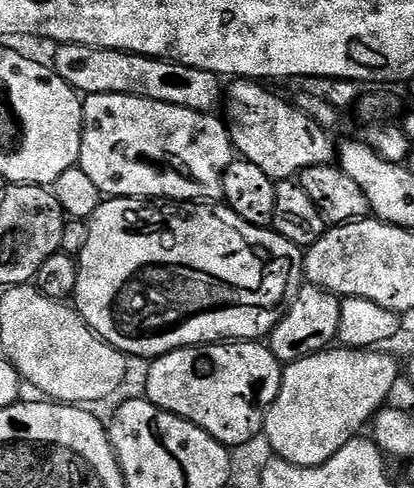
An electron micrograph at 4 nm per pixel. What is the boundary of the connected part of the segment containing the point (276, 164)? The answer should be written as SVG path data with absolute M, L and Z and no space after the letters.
M236 80L231 83L233 86L226 90L226 106L228 102L228 118L226 125L229 134L232 135L232 145L235 153L241 159L250 164L258 164L266 176L274 180L292 180L301 174L306 168L315 166L327 166L334 158L333 135L327 130L323 130L320 125L306 112L302 112L291 101L279 98L276 94L271 94L267 90L267 85L256 80Z

